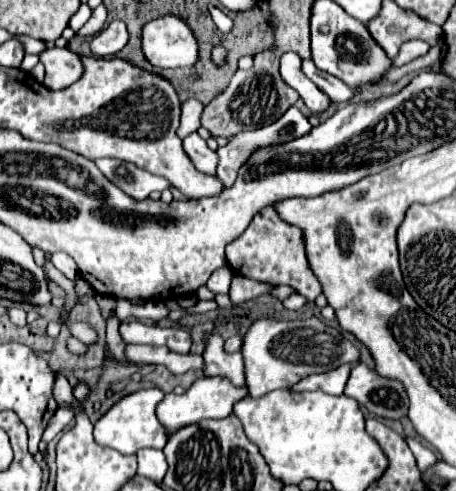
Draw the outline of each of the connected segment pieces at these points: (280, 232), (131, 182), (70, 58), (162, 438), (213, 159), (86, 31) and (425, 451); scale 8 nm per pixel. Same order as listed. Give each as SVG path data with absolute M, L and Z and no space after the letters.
M272 206L262 208L244 234L226 246L226 260L236 274L270 284L288 284L296 288L298 294L306 296L308 302L314 302L322 294L322 286L306 260L304 232L300 232L300 228L292 228L292 224L284 224Z
M98 158L96 166L112 184L116 184L122 192L126 192L128 196L132 196L136 200L148 198L150 192L162 192L162 190L170 188L170 182L166 178L154 176L124 160Z
M46 48L42 54L42 64L46 68L46 78L44 84L50 90L60 90L70 86L82 76L82 62L80 58L70 52L68 48Z
M142 388L120 398L94 426L94 438L100 446L114 448L122 454L134 454L138 448L164 448L168 436L154 414L156 404L164 398L160 388Z
M192 132L190 136L186 136L186 138L182 140L182 144L184 144L184 152L188 154L188 158L192 160L192 164L194 164L198 170L202 170L202 172L206 172L206 174L214 174L214 172L216 172L218 156L216 156L216 152L212 152L212 150L206 146L206 142L204 142L196 132Z
M100 4L98 8L93 10L92 18L84 24L84 28L78 32L80 36L94 36L94 34L98 34L107 20L107 9L103 4Z
M406 438L406 442L408 442L408 446L410 446L410 450L412 450L412 454L414 454L420 470L426 470L428 466L432 466L438 460L436 454L434 454L434 450L428 448L426 444L422 444L422 442L414 440L414 438Z

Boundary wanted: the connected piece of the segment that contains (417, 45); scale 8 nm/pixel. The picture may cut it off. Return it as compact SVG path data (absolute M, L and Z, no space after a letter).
M410 40L410 42L404 42L402 48L400 48L400 52L398 52L398 56L394 58L394 66L408 64L408 62L412 62L414 58L424 56L428 50L430 50L430 46L428 46L426 42L422 42L422 40Z

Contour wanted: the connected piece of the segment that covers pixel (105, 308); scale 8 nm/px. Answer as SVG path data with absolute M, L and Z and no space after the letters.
M96 294L96 300L98 300L100 308L102 308L102 316L108 318L110 312L116 308L116 298L112 298L112 296L104 296L104 294Z

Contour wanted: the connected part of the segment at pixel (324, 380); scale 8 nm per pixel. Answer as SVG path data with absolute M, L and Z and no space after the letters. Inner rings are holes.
M344 364L340 368L334 368L332 372L322 372L322 374L316 374L316 376L306 376L298 384L294 384L290 390L294 390L294 392L322 390L326 394L342 394L352 366L354 364Z

